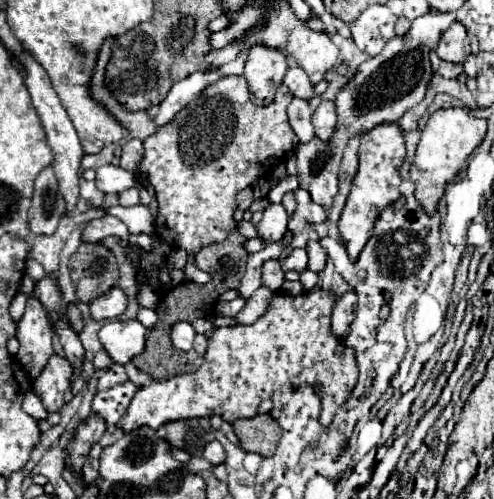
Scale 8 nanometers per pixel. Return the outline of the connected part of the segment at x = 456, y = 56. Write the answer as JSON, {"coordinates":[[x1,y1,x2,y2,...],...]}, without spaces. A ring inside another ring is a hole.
{"coordinates":[[458,21,450,25,450,29,442,35,440,45,436,47,436,53,440,59,444,61,452,61,452,63,464,63,466,57,470,55,470,41,466,37,466,29,464,25,460,25]]}

